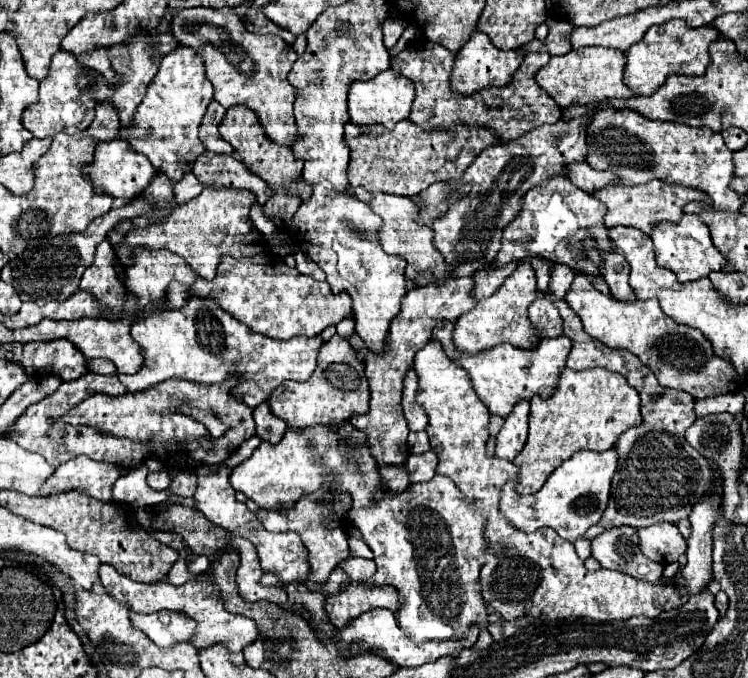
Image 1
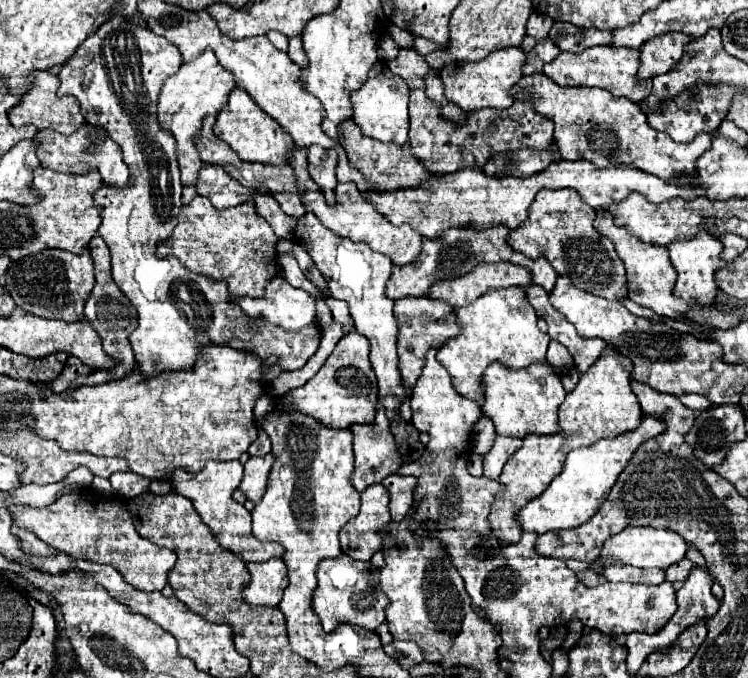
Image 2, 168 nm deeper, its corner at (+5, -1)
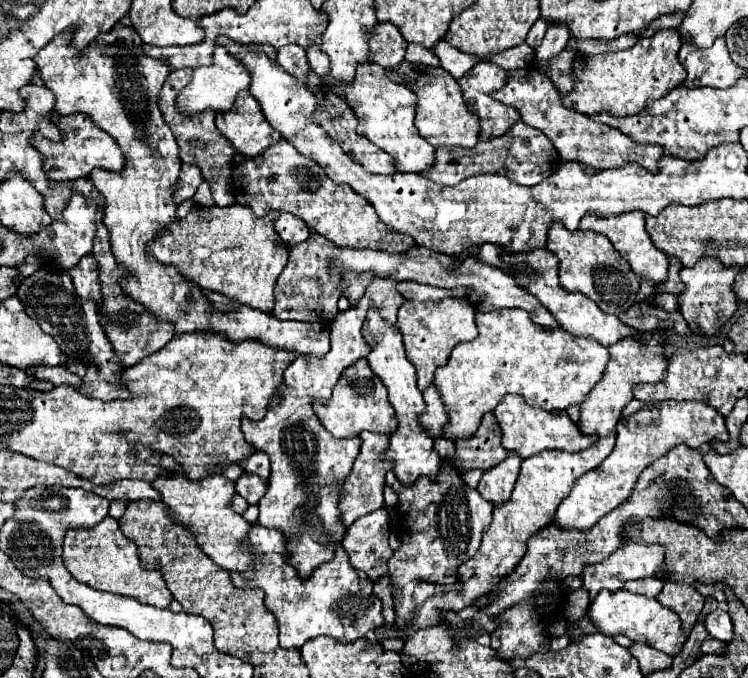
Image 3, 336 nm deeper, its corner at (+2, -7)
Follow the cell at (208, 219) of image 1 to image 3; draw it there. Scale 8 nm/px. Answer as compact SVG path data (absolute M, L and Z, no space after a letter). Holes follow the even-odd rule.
M241 204L225 208L195 206L187 218L167 226L167 232L149 244L149 250L159 262L175 264L183 276L191 278L201 288L271 312L275 306L275 282L287 266L289 256L287 244L283 244L273 230L275 216L277 214L265 214L259 218L251 208Z

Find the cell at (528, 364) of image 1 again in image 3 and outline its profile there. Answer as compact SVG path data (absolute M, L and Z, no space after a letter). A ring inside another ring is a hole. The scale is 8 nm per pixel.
M507 394L503 398L503 402L495 408L495 418L501 426L503 432L503 448L507 450L517 450L523 458L529 458L541 450L567 450L567 452L579 452L589 448L595 438L585 436L579 432L579 428L575 426L575 422L567 416L567 412L545 412L541 408L531 408L523 396L515 396L515 394Z

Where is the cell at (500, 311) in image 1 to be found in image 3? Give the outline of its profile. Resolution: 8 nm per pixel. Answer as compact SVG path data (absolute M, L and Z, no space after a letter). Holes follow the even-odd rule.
M497 308L491 312L475 312L475 322L479 334L471 342L457 344L445 366L435 370L435 386L439 388L443 402L449 410L449 426L445 438L457 440L471 436L479 428L479 422L485 412L495 410L505 394L521 394L527 404L539 406L545 410L565 410L567 406L579 406L585 394L601 380L603 368L607 366L609 352L605 346L591 338L575 338L565 330L545 330L533 324L531 316L521 308Z

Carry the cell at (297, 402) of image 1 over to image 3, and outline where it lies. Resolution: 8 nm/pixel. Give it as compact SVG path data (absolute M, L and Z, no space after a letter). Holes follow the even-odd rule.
M359 358L355 364L347 366L333 388L333 396L327 404L313 404L315 414L319 416L321 424L335 436L335 438L353 438L363 430L391 434L397 426L395 412L387 400L387 388L369 368L365 358Z

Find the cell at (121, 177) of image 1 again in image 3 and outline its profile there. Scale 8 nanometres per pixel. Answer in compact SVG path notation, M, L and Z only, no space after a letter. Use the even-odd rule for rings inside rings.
M55 112L55 116L51 116L51 120L55 120L55 124L59 128L63 128L63 132L67 134L63 140L53 142L53 140L47 140L47 138L33 136L33 140L37 142L39 152L45 156L43 170L47 172L47 176L51 180L61 182L61 180L85 178L85 176L89 176L89 172L93 168L103 168L107 172L121 172L123 170L123 164L125 164L123 150L115 144L115 140L107 132L103 132L101 128L97 128L87 116L83 116L83 114L59 116Z

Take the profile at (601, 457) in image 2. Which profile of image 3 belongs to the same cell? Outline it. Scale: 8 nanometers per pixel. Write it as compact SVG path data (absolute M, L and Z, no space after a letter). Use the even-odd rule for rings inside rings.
M667 400L657 406L661 406L661 410L639 410L619 420L619 436L613 452L599 464L599 468L593 468L593 472L585 472L575 480L571 494L559 504L555 518L551 518L551 526L561 530L587 530L595 526L599 518L627 500L641 470L667 454L675 444L685 442L691 448L699 448L703 442L711 442L713 438L727 440L729 436L723 416L709 404Z

